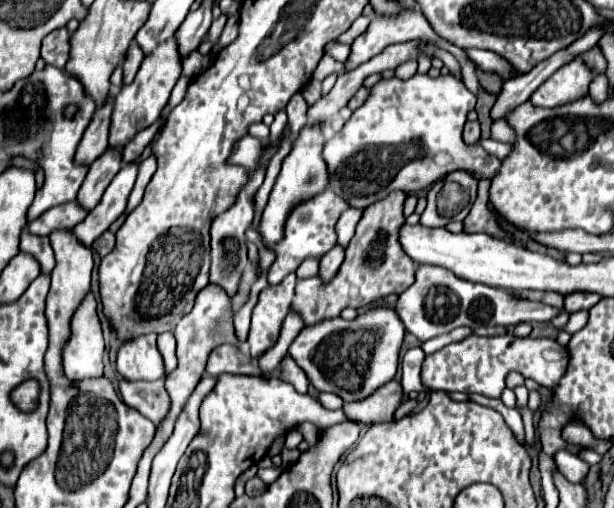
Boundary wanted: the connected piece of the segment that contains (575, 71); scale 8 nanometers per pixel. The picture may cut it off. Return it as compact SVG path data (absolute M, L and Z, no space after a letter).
M575 59L549 77L549 81L545 81L537 93L533 93L531 101L537 107L561 107L573 103L585 97L593 77L595 73L581 59Z

